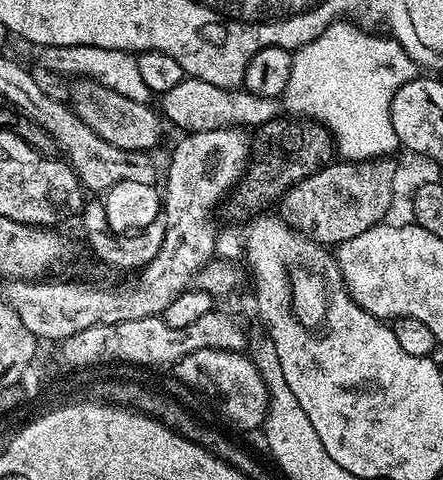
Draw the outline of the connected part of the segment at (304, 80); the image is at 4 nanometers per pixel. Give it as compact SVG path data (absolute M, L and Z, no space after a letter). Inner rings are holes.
M338 22L333 24L327 30L323 30L323 34L319 34L319 38L315 38L309 44L304 44L302 48L296 49L293 52L293 65L291 66L291 82L287 82L287 90L283 97L285 103L286 113L292 114L297 118L304 118L307 120L316 120L325 125L333 136L333 143L335 145L335 152L342 161L356 162L359 160L376 160L378 158L388 157L389 152L398 151L399 145L397 142L397 135L391 126L391 102L395 98L397 91L402 88L407 82L411 82L418 75L419 69L414 64L412 58L408 56L403 50L403 46L399 46L397 41L390 38L388 35L372 36L369 32L364 32L361 28L356 28L353 22Z

